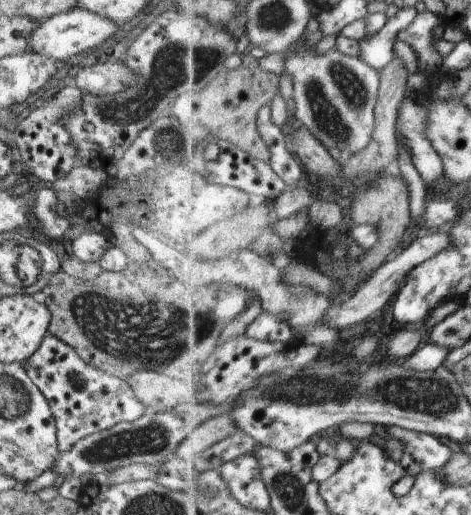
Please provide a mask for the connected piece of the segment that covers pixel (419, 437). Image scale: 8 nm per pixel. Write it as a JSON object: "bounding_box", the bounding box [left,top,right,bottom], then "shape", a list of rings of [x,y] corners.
{"bounding_box":[389,426,455,497],"shape":[[[389,426],[391,437],[403,439],[406,443],[403,466],[407,469],[407,477],[395,483],[393,493],[395,497],[406,497],[415,486],[415,479],[423,471],[443,471],[455,452],[449,445],[445,445],[440,437],[424,432],[417,432],[405,427]]]}

